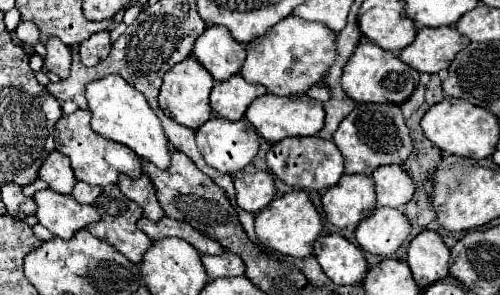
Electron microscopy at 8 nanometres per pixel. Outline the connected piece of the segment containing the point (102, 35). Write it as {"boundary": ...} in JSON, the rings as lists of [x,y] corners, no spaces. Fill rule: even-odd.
{"boundary":[[[101,30],[79,44],[79,56],[85,66],[99,64],[101,60],[107,58],[109,50],[111,50],[111,36],[107,30]]]}

